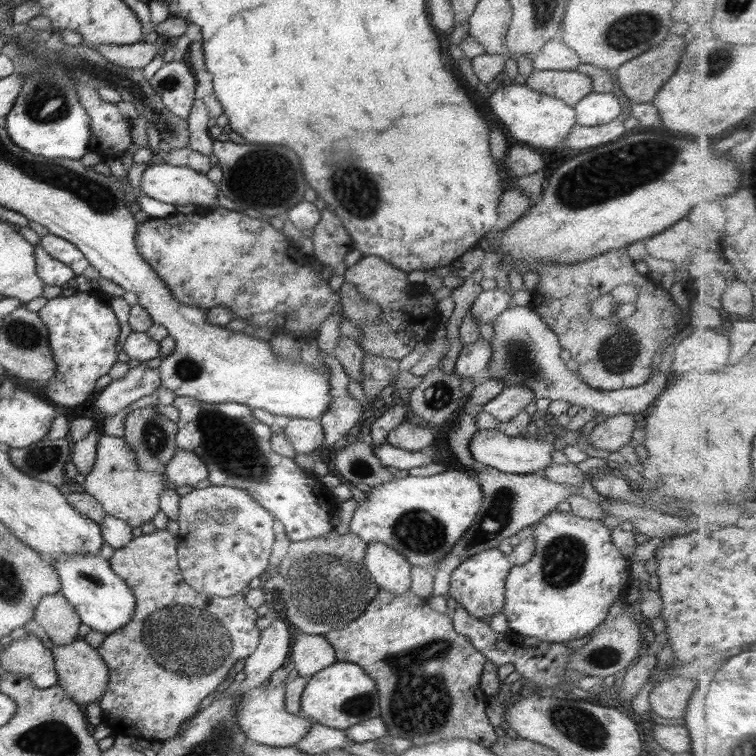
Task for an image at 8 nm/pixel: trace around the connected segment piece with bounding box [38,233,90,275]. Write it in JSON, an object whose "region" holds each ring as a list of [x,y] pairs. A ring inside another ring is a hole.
{"region":[[[54,234],[42,236],[38,243],[51,258],[68,266],[74,275],[81,274],[90,265],[75,246]]]}

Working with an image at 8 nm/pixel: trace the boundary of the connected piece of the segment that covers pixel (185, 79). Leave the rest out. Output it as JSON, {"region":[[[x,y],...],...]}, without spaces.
{"region":[[[185,60],[163,63],[148,80],[169,114],[186,120],[194,98],[196,80]]]}

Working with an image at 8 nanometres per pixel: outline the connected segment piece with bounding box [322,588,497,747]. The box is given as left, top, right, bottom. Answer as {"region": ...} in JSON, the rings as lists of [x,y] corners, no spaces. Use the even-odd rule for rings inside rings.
{"region":[[[378,588],[359,618],[322,635],[335,652],[335,662],[356,664],[375,683],[379,695],[378,716],[385,723],[387,735],[407,740],[413,738],[411,746],[466,738],[477,745],[490,747],[496,741],[497,736],[485,714],[489,697],[479,689],[479,676],[486,659],[471,646],[467,637],[453,630],[447,612],[432,610],[409,590],[391,594]]]}

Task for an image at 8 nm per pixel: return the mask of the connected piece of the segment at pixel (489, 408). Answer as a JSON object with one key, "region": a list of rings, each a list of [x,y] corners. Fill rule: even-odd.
{"region":[[[520,385],[504,387],[499,395],[482,406],[482,412],[502,423],[523,412],[533,398],[534,395]]]}

